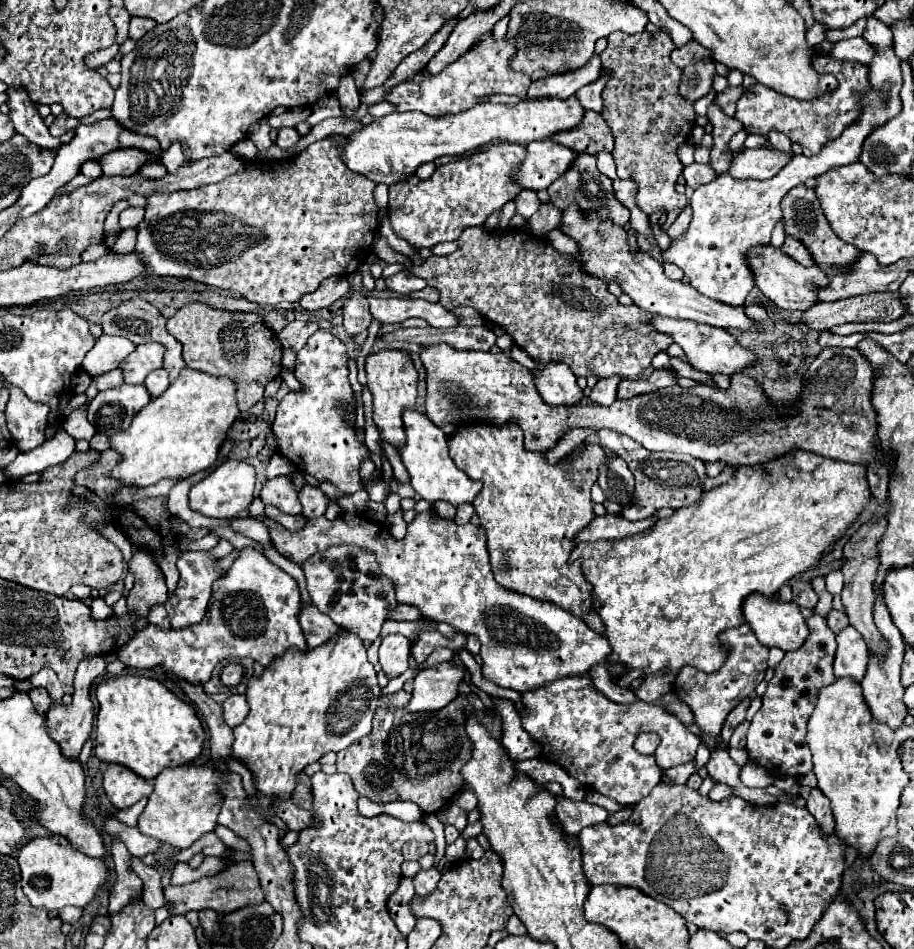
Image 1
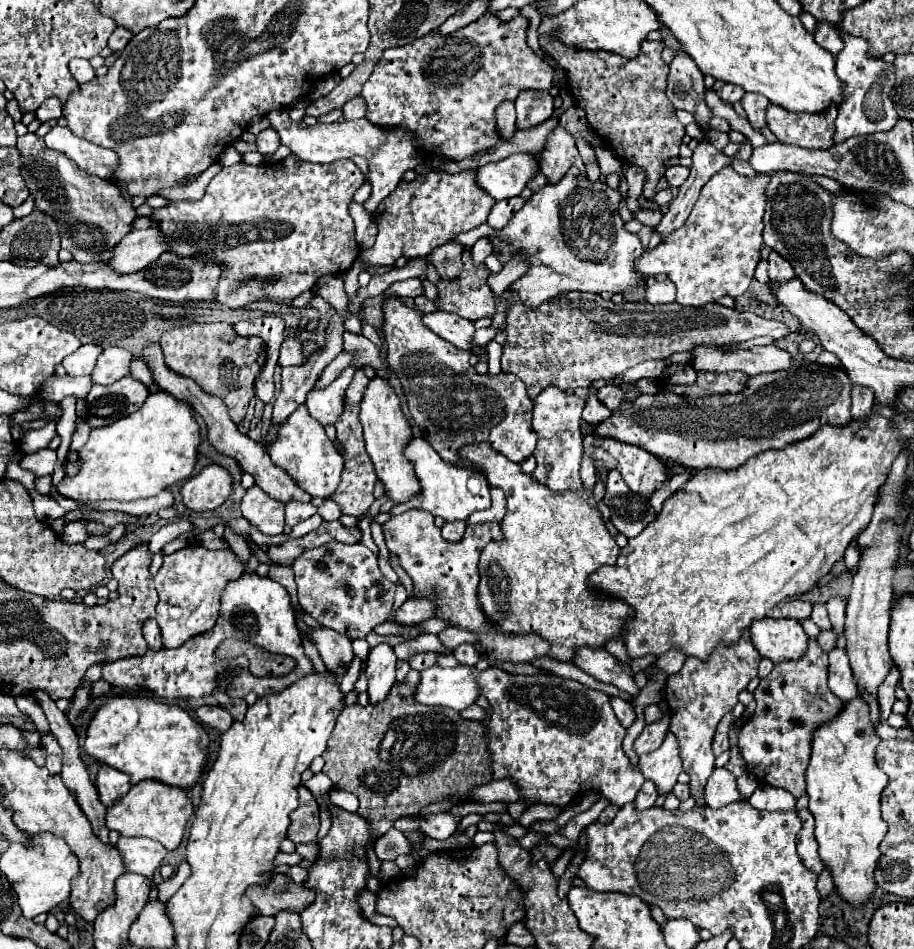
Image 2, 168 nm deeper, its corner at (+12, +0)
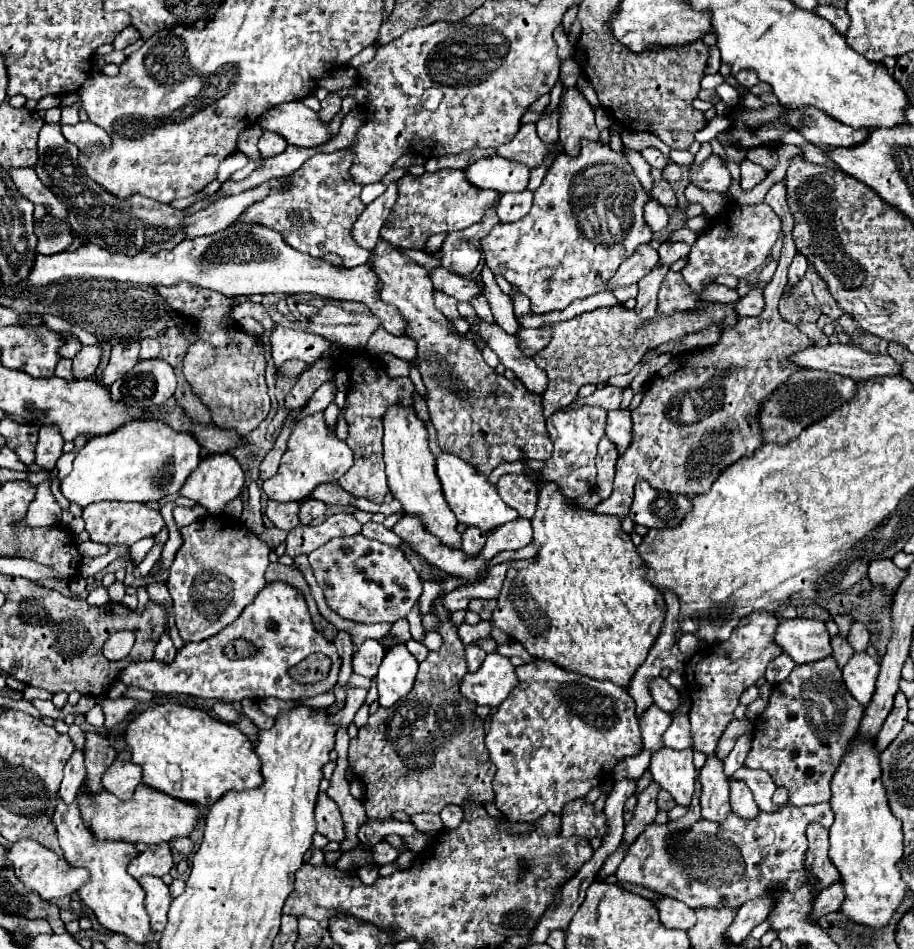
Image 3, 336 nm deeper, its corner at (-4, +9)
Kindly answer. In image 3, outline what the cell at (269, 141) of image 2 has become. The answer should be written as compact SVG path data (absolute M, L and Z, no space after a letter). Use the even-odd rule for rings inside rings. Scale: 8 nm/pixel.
M264 131L260 141L258 141L258 149L262 153L262 157L270 157L270 155L278 155L288 147L288 143L284 141L284 137L276 137L276 133L268 133Z

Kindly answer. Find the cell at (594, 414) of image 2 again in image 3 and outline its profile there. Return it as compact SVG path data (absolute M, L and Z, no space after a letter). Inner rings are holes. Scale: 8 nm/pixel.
M628 409L608 411L606 435L618 447L618 453L624 453L624 449L628 447L628 443L632 439L632 421L630 421L630 411Z

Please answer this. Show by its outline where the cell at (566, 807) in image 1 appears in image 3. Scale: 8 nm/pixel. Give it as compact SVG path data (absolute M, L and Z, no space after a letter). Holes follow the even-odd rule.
M448 805L440 811L440 819L444 829L456 829L464 821L464 809L460 805Z

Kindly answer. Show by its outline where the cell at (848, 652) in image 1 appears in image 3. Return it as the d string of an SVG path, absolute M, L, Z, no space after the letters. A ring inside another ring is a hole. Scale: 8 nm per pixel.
M854 653L850 661L844 665L844 683L852 697L856 697L858 703L868 705L874 689L876 689L876 677L878 677L880 665L868 655L868 653Z

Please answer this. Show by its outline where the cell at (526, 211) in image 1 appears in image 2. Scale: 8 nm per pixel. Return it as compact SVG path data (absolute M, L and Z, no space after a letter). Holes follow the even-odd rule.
M520 196L508 198L508 202L496 202L496 204L492 206L492 210L490 210L490 216L488 216L486 224L492 226L494 230L500 230L500 228L504 228L504 226L510 222L510 218L512 218L512 216L516 214L516 210L520 210L522 206L524 206L524 200L522 200Z

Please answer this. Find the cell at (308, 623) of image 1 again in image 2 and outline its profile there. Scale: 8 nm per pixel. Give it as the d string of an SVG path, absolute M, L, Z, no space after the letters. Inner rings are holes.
M328 628L312 630L310 638L316 644L326 668L336 676L344 676L354 658L350 638L334 632L334 630L328 630Z

